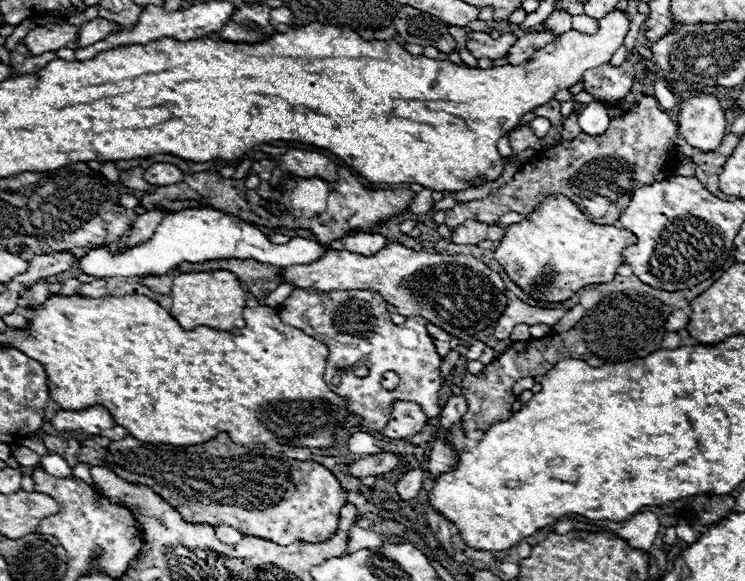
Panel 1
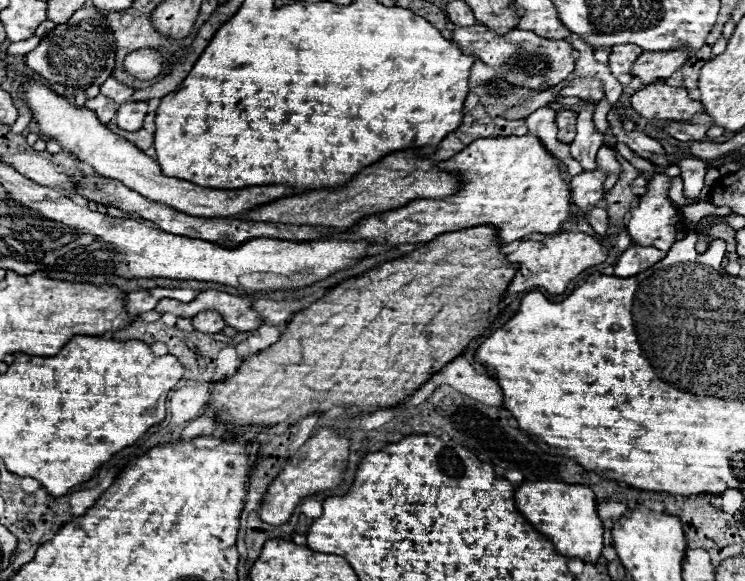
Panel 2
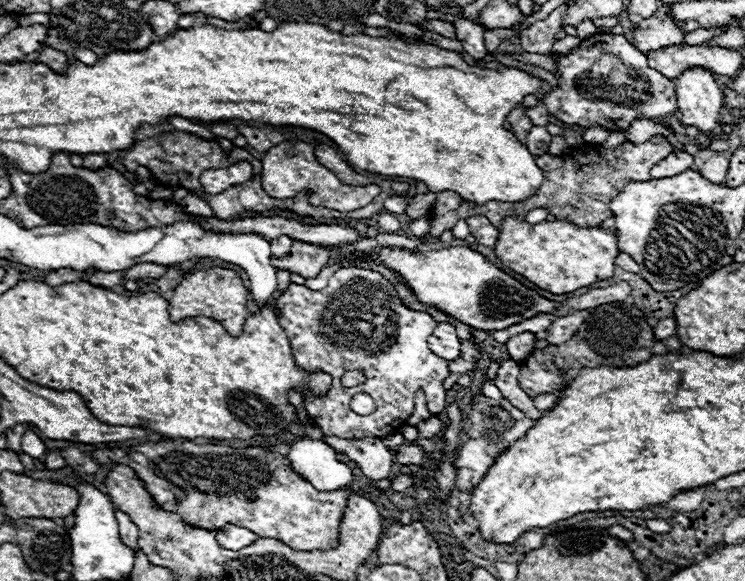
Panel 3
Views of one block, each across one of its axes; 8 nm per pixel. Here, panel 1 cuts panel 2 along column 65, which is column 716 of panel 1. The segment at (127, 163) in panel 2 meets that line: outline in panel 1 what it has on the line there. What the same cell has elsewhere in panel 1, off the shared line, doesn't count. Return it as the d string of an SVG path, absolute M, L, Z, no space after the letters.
M696 94L680 102L680 136L702 152L714 152L728 130L724 110L716 96Z

